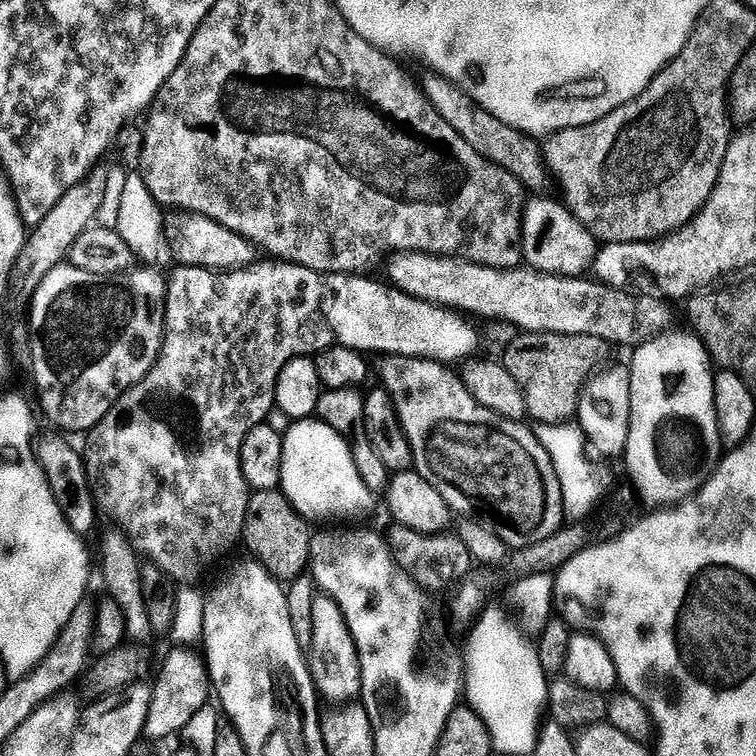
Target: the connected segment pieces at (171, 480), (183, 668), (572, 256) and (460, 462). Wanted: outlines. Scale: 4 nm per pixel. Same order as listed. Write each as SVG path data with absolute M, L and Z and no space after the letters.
M261 263L259 266L249 266L231 272L218 272L211 268L177 267L177 272L173 276L171 274L168 280L168 296L165 307L166 333L164 347L160 351L156 364L140 384L129 388L109 407L108 413L90 432L91 443L102 451L106 461L102 487L110 495L120 496L120 505L117 506L116 512L122 519L128 520L131 516L136 516L134 543L137 553L143 554L145 557L148 555L149 561L159 565L165 574L176 582L196 582L200 571L207 564L222 559L235 544L241 543L250 495L240 461L242 442L246 438L246 434L250 434L252 428L257 428L260 424L265 423L268 415L276 408L276 387L285 366L292 360L312 358L316 353L326 351L324 344L328 346L328 340L332 340L332 336L336 336L336 332L328 332L328 316L332 316L332 308L336 308L336 300L332 300L332 296L324 296L324 288L320 288L320 273L297 264L268 263L272 264L262 265L263 263Z
M178 646L167 656L157 682L152 686L151 706L143 733L146 740L158 742L178 733L181 735L197 712L209 703L208 694L211 695L212 687L207 663L199 653L192 652Z
M559 199L532 200L524 205L524 258L523 263L555 276L580 276L593 265L598 241Z
M385 355L380 361L378 374L384 379L381 380L382 386L398 410L402 430L410 442L412 458L417 465L428 460L427 471L437 481L445 480L453 484L466 499L481 504L493 516L491 530L503 543L508 544L509 549L525 548L560 531L566 520L562 486L548 449L540 441L539 435L527 428L527 423L507 420L494 410L480 405L463 379L459 375L456 377L448 364L439 364L433 359L392 355Z

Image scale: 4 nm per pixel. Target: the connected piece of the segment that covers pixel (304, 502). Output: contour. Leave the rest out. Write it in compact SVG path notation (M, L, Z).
M318 418L297 420L283 437L280 488L285 498L296 507L298 514L305 520L317 522L316 520L328 520L331 516L352 516L355 512L368 512L375 506L377 497L366 486L366 482L362 482L362 474L358 474L358 466L354 466L352 445L329 424L324 424Z

